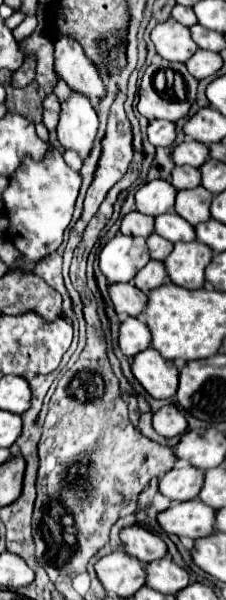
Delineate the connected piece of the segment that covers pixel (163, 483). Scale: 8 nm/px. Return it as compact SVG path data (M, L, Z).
M195 466L173 468L159 478L159 492L173 502L185 502L199 494L203 486L203 472Z

